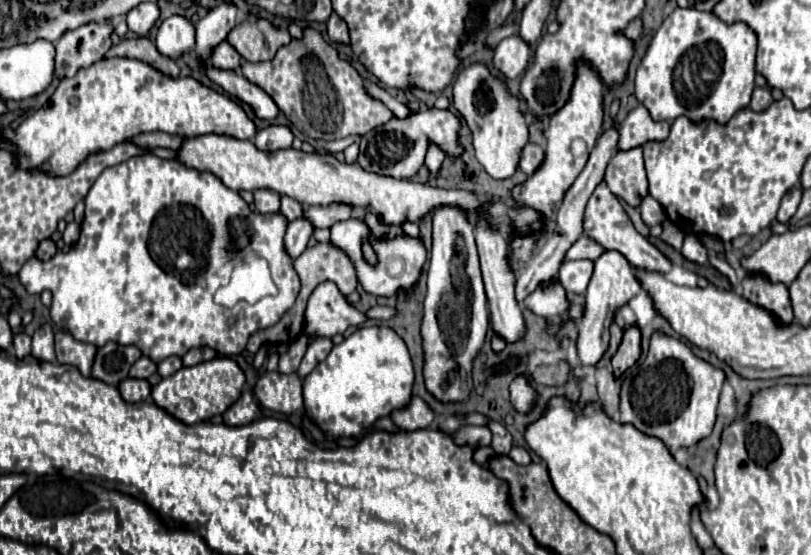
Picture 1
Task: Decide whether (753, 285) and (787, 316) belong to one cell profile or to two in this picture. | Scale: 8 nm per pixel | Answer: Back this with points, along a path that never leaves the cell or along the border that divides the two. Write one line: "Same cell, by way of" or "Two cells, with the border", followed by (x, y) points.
Same cell, by way of (773, 293), (777, 305)

